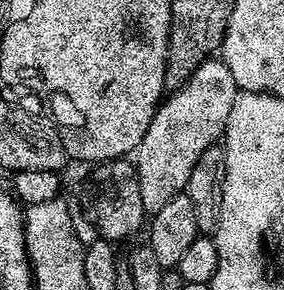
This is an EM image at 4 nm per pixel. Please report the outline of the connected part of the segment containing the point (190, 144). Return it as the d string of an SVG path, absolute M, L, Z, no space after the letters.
M207 57L198 64L194 72L186 78L186 82L173 93L167 94L158 105L158 112L148 125L148 133L140 141L136 152L136 168L140 197L143 199L143 209L153 213L172 198L185 192L186 182L191 176L200 153L208 147L213 147L223 138L228 121L228 113L232 111L232 101L240 93L236 81L232 81L232 73L228 73L228 65L218 57Z

